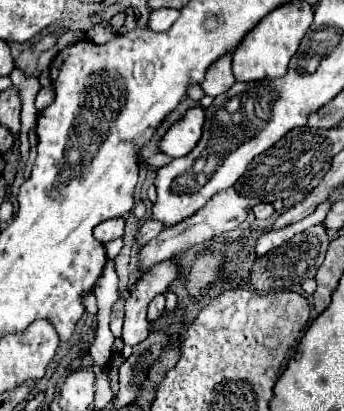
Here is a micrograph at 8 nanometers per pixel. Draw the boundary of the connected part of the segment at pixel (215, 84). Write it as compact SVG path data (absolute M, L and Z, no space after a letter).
M228 52L226 56L222 56L220 60L216 60L208 70L206 70L206 76L202 80L202 90L208 94L208 96L218 96L222 92L228 92L228 88L236 82L234 76L232 76L232 54Z

